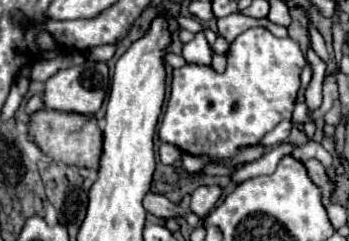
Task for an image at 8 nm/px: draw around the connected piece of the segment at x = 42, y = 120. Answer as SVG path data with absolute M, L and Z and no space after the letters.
M40 109L30 115L28 135L34 137L34 143L40 147L40 151L48 155L52 161L78 165L86 169L98 169L98 161L102 153L102 131L98 129L96 117L62 113L54 109Z

